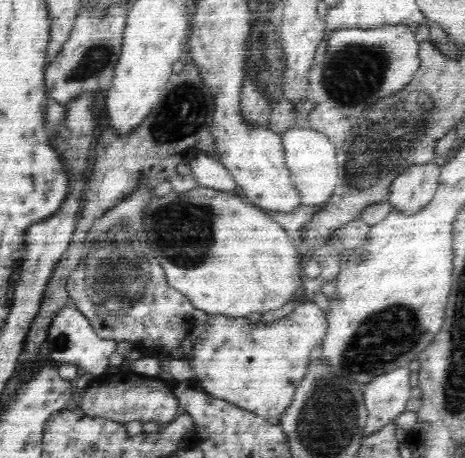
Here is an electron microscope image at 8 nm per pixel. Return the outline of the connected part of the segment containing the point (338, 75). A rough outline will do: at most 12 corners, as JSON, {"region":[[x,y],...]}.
{"region":[[409,25],[330,32],[309,99],[368,108],[419,69]]}

